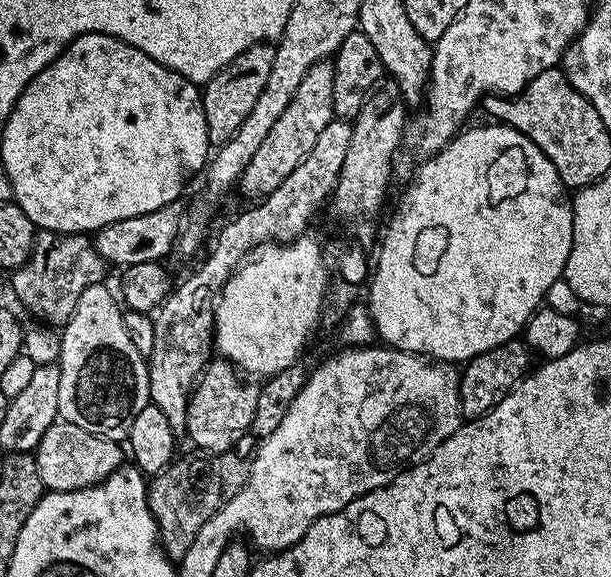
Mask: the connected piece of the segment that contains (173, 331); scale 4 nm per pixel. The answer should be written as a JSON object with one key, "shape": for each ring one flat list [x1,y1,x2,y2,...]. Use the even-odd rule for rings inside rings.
{"shape":[[333,120,325,124,309,156,305,156,305,160,301,160,289,176,285,176,273,193,248,205,251,206,248,210,241,211,232,222,225,223,207,259,180,286,178,283,159,306,153,318,153,352,147,358,150,405,161,408,177,432,186,431,187,401,191,399,191,391,207,363,213,358,215,304,223,293,224,284,253,248,266,242,286,244,308,233,310,226,307,225,314,220,315,213,322,206,324,209,335,193,335,185,341,176,341,164,345,164,345,155,349,153,349,140,353,140,351,127,352,123,347,120]]}

